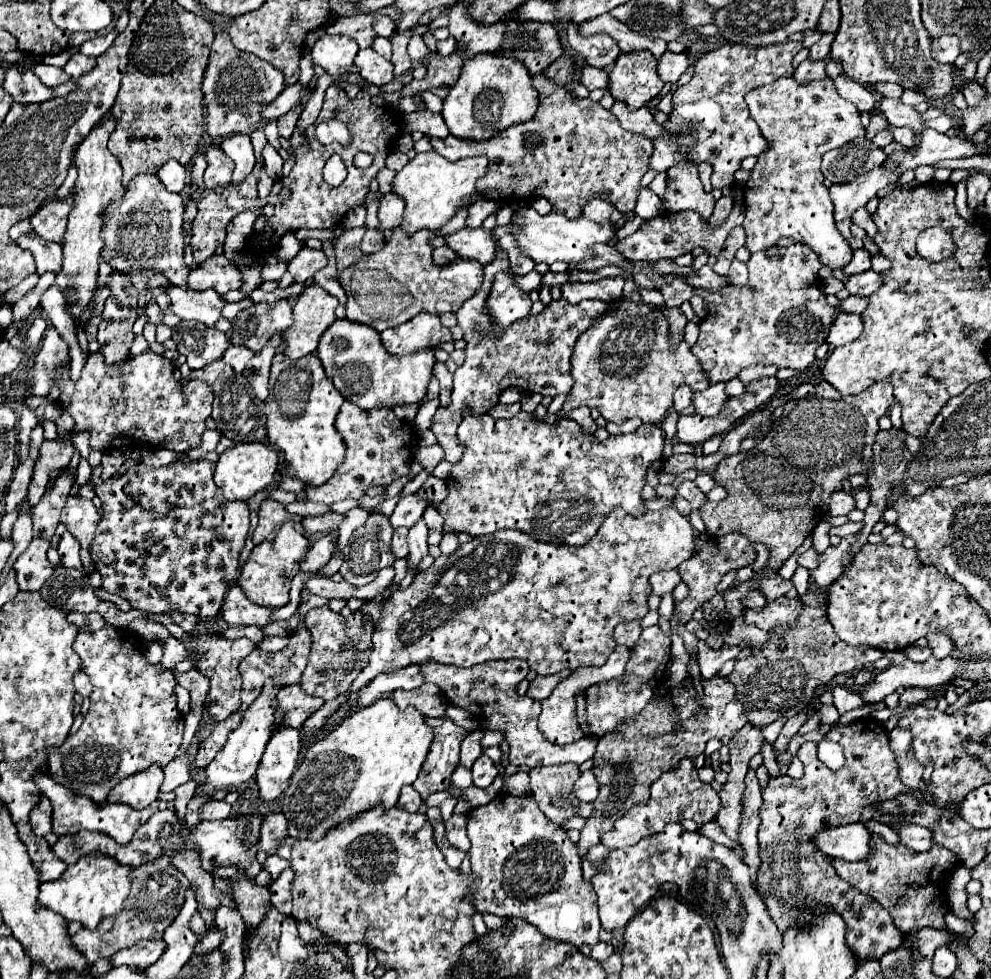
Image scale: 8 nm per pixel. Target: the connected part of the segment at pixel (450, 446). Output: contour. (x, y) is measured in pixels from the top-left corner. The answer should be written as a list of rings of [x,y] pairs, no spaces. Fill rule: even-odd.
[[[497,253],[497,259],[491,265],[485,265],[485,277],[481,289],[463,303],[457,313],[457,325],[465,333],[467,349],[465,349],[465,363],[457,367],[453,379],[453,393],[451,405],[441,407],[435,417],[431,431],[437,435],[439,445],[445,451],[445,459],[449,463],[457,463],[465,451],[463,443],[457,439],[457,427],[467,413],[483,415],[489,413],[499,403],[499,393],[507,387],[517,387],[521,391],[531,391],[547,397],[557,397],[567,393],[573,385],[571,381],[571,357],[573,345],[581,333],[585,333],[597,317],[607,311],[613,311],[613,303],[587,299],[577,305],[559,299],[553,301],[543,313],[529,315],[523,321],[517,321],[509,329],[503,331],[503,337],[495,337],[491,317],[485,315],[485,301],[489,297],[493,279],[499,271],[509,267],[507,253]]]

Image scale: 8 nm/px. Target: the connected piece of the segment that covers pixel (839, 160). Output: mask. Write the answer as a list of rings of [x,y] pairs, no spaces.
[[[859,137],[843,147],[827,151],[823,155],[821,173],[831,183],[849,183],[857,175],[881,167],[885,159],[887,155],[883,153],[881,147],[873,145],[865,137]]]

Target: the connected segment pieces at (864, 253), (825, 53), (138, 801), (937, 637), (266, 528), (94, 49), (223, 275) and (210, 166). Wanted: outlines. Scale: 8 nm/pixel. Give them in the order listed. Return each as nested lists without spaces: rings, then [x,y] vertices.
[[[857,249],[853,253],[851,263],[843,267],[843,273],[849,277],[849,275],[857,275],[857,273],[863,273],[869,269],[871,269],[871,253],[867,249]]]
[[[823,33],[823,37],[811,47],[811,59],[817,61],[817,59],[829,59],[829,53],[831,53],[831,43],[833,43],[833,33]]]
[[[155,763],[151,765],[151,769],[135,773],[135,777],[127,777],[127,781],[115,785],[115,789],[107,797],[107,803],[125,803],[135,809],[145,809],[149,803],[157,799],[161,783],[163,769],[159,763]]]
[[[933,633],[927,641],[929,641],[929,647],[931,647],[935,659],[949,657],[949,653],[953,651],[953,645],[951,645],[951,639],[947,637],[947,633]]]
[[[265,499],[261,503],[261,509],[259,509],[259,523],[257,523],[257,529],[253,531],[253,543],[259,545],[263,541],[273,541],[275,539],[275,533],[281,529],[283,523],[287,521],[293,521],[301,533],[305,533],[301,529],[301,517],[299,515],[291,515],[283,509],[283,505],[275,499]]]
[[[109,31],[105,37],[97,37],[97,39],[91,39],[87,43],[81,45],[81,53],[83,55],[91,55],[91,57],[99,57],[101,53],[105,53],[105,49],[109,49],[109,45],[113,43],[113,39],[117,37],[117,31]]]
[[[213,255],[189,273],[187,287],[195,291],[215,289],[219,295],[223,295],[241,287],[241,273],[225,255]]]
[[[209,145],[209,149],[205,151],[205,159],[207,159],[205,187],[211,189],[211,187],[227,185],[231,181],[231,175],[233,175],[233,163],[225,155],[221,145]]]

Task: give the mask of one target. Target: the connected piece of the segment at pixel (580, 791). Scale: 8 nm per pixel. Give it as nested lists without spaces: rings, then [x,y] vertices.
[[[591,769],[585,771],[585,773],[581,773],[581,777],[579,777],[579,779],[575,781],[575,785],[573,785],[573,793],[575,793],[575,797],[577,797],[579,801],[583,801],[583,803],[595,801],[597,793],[599,793],[599,783],[595,781],[595,775],[593,775]]]

